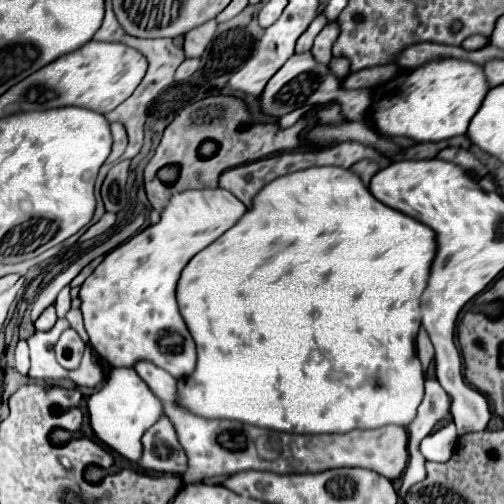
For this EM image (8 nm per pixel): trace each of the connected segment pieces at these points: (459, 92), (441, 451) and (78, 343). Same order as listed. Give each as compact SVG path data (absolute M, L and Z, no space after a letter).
M437 59L437 63L425 63L425 67L415 67L413 71L401 71L393 79L377 85L373 89L373 99L367 115L373 119L377 133L385 137L409 137L417 143L421 141L443 141L457 135L465 135L471 117L481 107L489 83L485 81L483 69L465 59Z
M453 421L443 425L439 431L427 435L421 441L421 453L425 455L427 461L447 461L453 453L453 447L457 443L457 433L455 433L455 425Z
M67 329L61 335L61 339L57 341L55 357L57 357L57 363L61 367L65 367L67 371L71 371L71 369L75 369L79 365L83 351L85 351L85 343L81 341L81 337L73 329Z

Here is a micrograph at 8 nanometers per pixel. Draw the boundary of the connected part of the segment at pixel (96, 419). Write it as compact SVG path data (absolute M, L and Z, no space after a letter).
M111 369L101 391L87 397L89 423L95 437L129 461L141 457L141 435L163 415L161 401L149 391L135 369Z

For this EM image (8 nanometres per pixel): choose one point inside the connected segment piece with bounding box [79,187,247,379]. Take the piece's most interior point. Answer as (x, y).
(128, 303)

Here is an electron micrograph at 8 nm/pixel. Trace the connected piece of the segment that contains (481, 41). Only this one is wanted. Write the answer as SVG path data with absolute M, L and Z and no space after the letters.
M473 35L465 39L461 45L467 51L474 51L487 45L489 39L482 35Z

